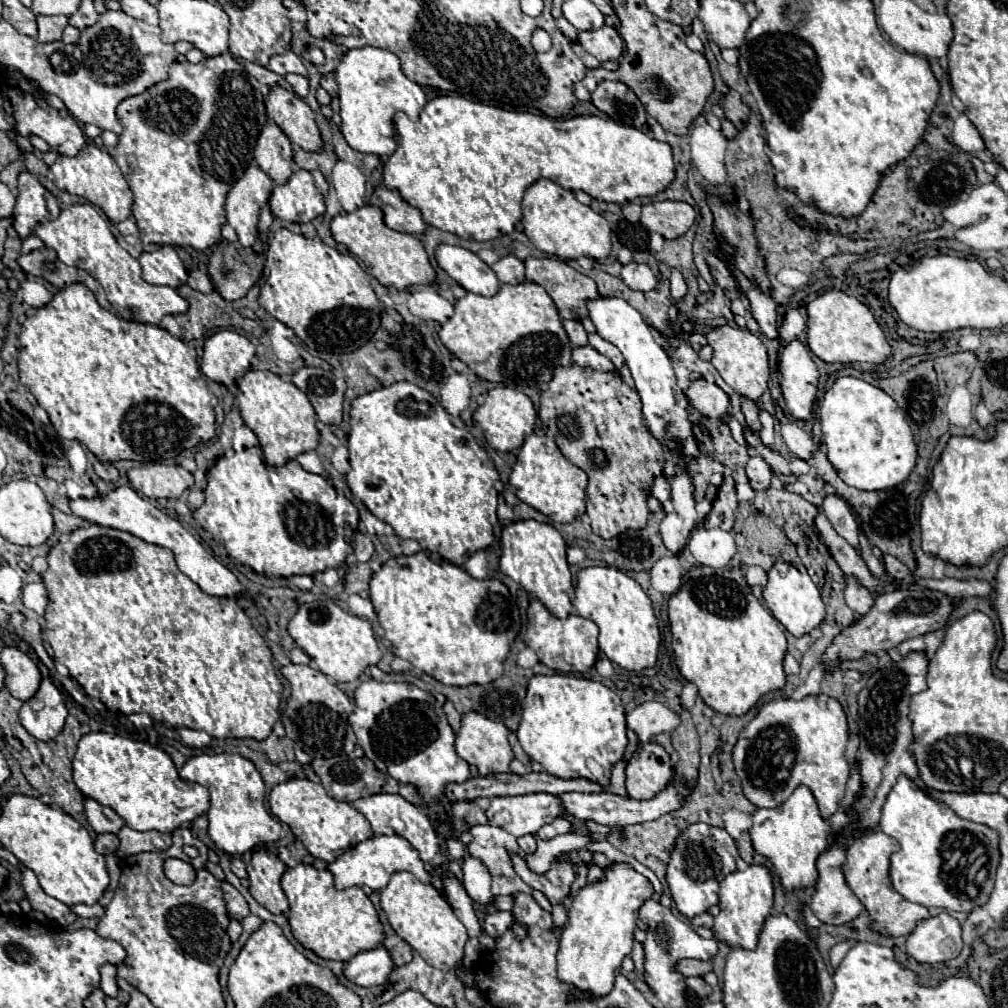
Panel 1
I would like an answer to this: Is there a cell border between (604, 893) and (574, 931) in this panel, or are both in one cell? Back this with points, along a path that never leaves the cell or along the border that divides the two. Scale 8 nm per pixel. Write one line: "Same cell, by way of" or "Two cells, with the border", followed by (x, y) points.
Same cell, by way of (588, 928)

